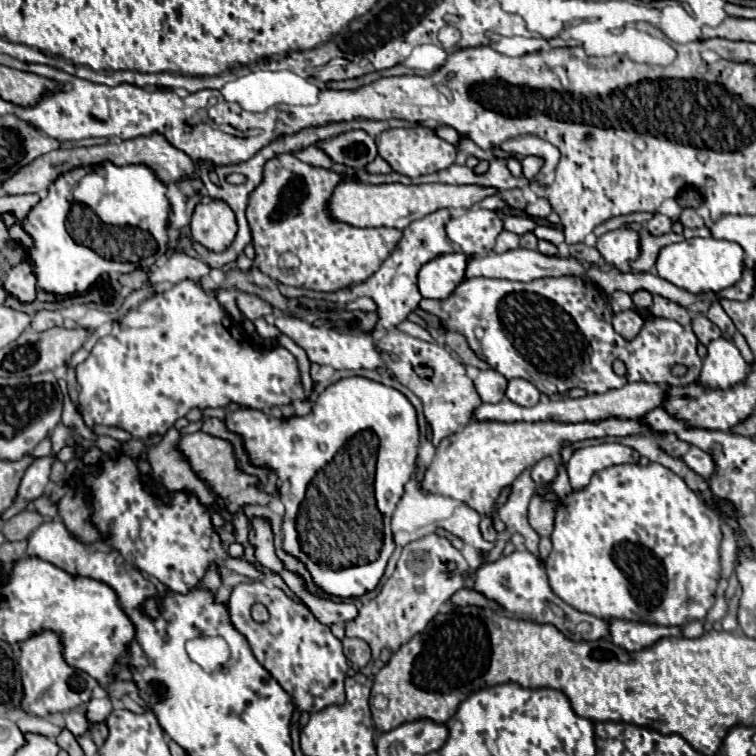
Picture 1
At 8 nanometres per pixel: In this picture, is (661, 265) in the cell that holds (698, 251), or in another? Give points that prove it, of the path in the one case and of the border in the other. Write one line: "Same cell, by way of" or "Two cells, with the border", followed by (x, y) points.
Same cell, by way of (669, 273)

